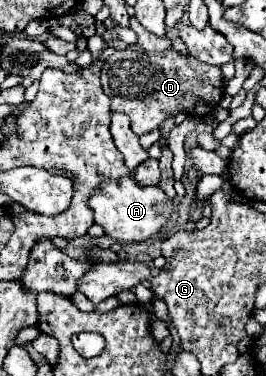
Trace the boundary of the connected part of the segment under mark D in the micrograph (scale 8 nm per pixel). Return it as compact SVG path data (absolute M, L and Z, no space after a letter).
M173 48L165 52L139 54L139 58L137 58L137 52L115 50L115 54L111 54L101 68L101 86L103 86L103 92L111 98L111 110L127 114L131 118L131 130L139 136L159 128L165 122L165 116L177 116L179 112L185 112L187 116L203 118L219 106L225 94L225 80L219 66L199 62L191 54L179 54Z

